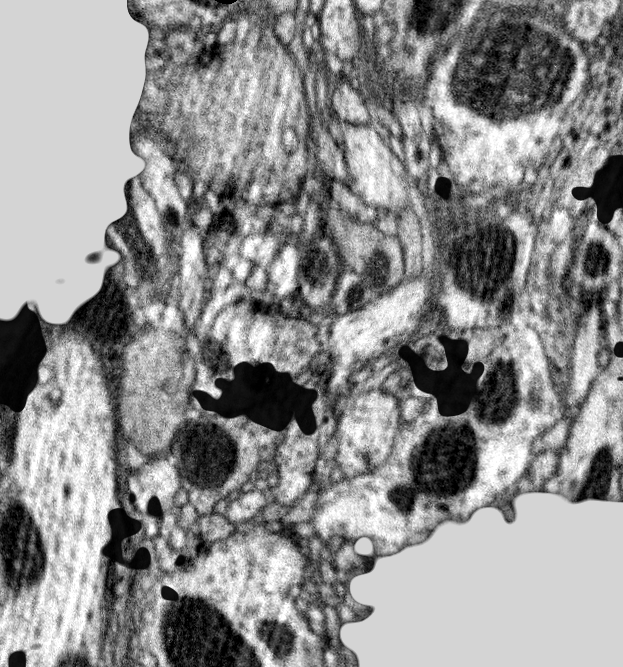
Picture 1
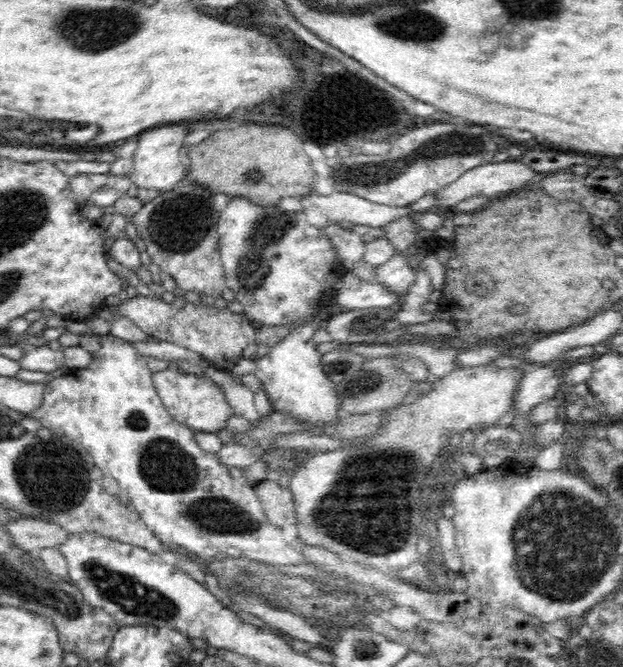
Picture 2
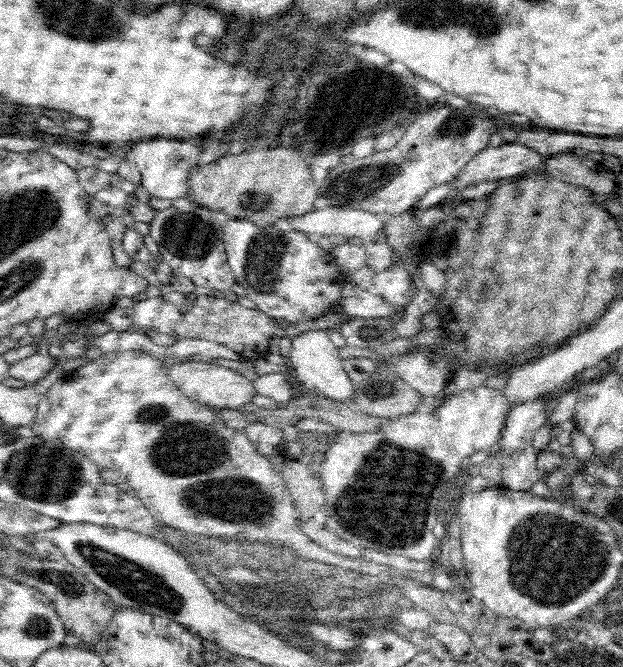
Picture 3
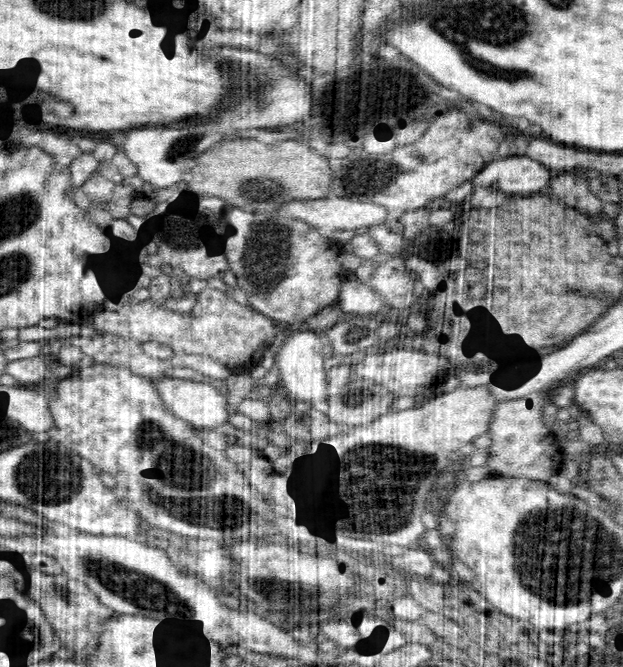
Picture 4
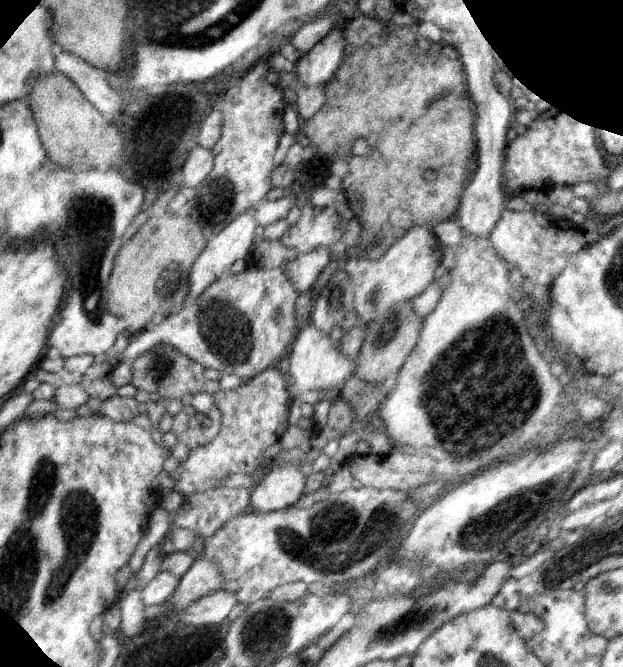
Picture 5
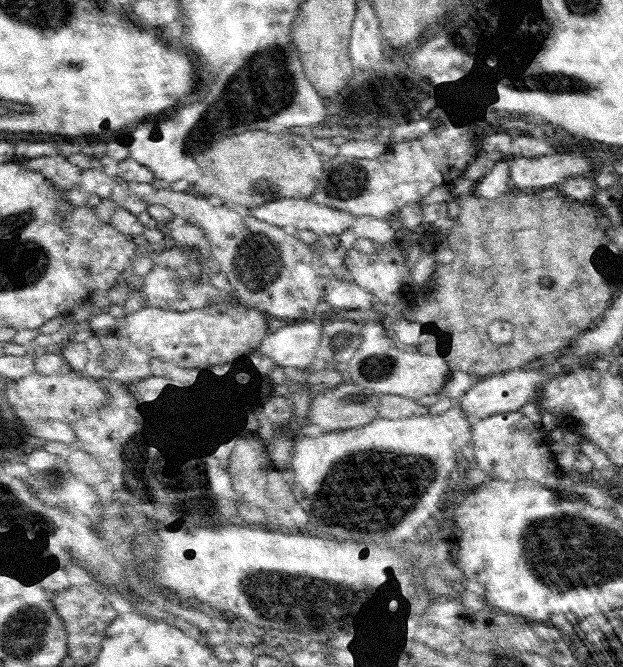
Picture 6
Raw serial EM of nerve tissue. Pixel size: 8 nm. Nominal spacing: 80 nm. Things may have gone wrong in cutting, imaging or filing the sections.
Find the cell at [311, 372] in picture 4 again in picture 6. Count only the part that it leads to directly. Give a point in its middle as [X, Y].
[295, 345]

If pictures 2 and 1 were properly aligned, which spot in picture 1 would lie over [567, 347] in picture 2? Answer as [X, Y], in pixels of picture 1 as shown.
[318, 87]

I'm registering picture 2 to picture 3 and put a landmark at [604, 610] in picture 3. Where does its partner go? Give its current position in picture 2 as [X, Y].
[620, 605]

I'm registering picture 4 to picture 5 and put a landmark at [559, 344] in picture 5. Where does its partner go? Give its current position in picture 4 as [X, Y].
[450, 510]

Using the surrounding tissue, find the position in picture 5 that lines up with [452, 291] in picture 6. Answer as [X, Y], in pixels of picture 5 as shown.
[367, 184]

